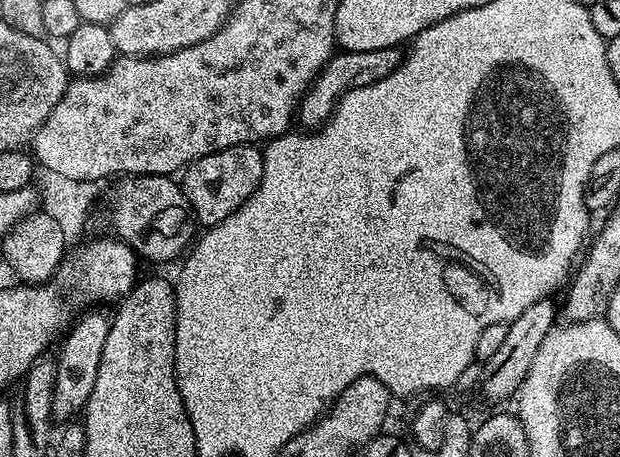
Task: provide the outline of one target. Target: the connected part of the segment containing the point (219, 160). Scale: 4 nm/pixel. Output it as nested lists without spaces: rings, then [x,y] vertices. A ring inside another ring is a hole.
[[[257,145],[233,146],[215,154],[196,158],[185,167],[180,185],[186,193],[190,211],[203,227],[219,226],[254,195],[262,179],[262,150]]]

